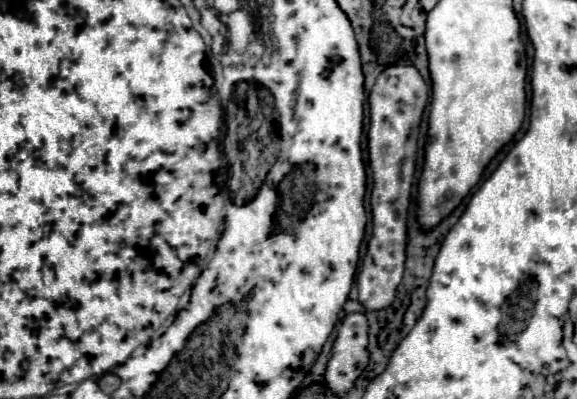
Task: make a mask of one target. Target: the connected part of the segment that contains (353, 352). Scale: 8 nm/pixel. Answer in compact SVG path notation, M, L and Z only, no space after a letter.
M348 314L330 352L326 378L358 378L368 360L368 320L364 314Z

